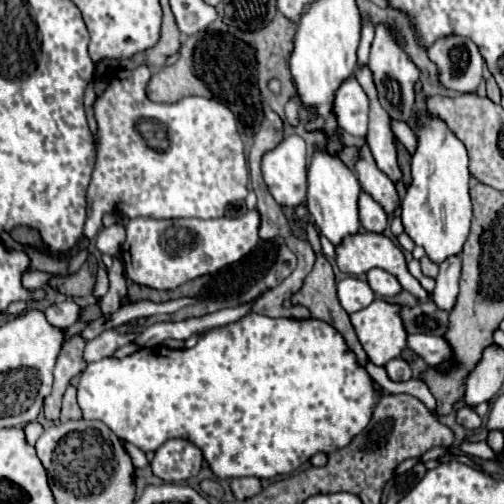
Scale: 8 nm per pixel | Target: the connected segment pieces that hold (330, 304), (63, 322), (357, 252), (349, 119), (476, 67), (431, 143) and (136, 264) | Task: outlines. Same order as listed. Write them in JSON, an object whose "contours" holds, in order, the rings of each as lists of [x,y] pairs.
{"contours":[[[[307,223],[307,241],[311,243],[311,247],[313,247],[317,259],[315,259],[313,271],[307,275],[303,287],[291,297],[291,303],[293,303],[293,305],[303,305],[303,307],[307,307],[307,309],[311,311],[311,317],[321,319],[321,321],[329,323],[331,327],[335,327],[335,329],[343,335],[347,347],[357,355],[357,363],[361,363],[361,367],[365,367],[365,365],[367,365],[367,361],[365,361],[367,355],[365,355],[365,351],[363,351],[363,347],[361,347],[361,343],[359,343],[359,339],[357,339],[357,335],[355,335],[355,331],[353,331],[353,325],[351,325],[351,321],[349,321],[349,315],[347,315],[345,309],[339,305],[339,299],[337,299],[337,285],[335,285],[335,275],[333,275],[333,269],[331,269],[329,261],[325,259],[325,255],[323,255],[323,251],[321,251],[319,233],[317,233],[317,229],[315,229],[313,223]]],[[[67,299],[63,303],[55,303],[55,305],[49,305],[45,311],[45,317],[47,321],[57,327],[57,329],[67,329],[71,327],[73,323],[77,323],[77,317],[79,317],[79,307]]],[[[357,233],[357,235],[351,235],[351,237],[345,237],[345,241],[337,247],[337,265],[343,273],[347,275],[365,275],[369,269],[373,267],[379,267],[379,269],[385,269],[389,271],[391,275],[397,277],[397,281],[401,283],[401,287],[409,293],[413,293],[417,299],[425,301],[429,297],[429,293],[419,285],[419,281],[409,273],[407,269],[407,263],[405,263],[405,257],[401,253],[401,249],[391,241],[387,239],[385,235],[381,233]]],[[[355,77],[347,79],[337,95],[335,95],[335,115],[339,127],[351,135],[365,137],[367,135],[367,113],[369,113],[369,99],[363,93],[361,85]]],[[[445,37],[435,41],[427,55],[437,65],[439,81],[445,89],[477,93],[485,61],[475,43],[465,37]]],[[[433,115],[419,119],[417,153],[411,161],[413,181],[401,201],[401,219],[405,233],[415,245],[421,245],[427,257],[441,265],[445,259],[459,255],[471,227],[471,199],[469,199],[469,157],[465,145]]],[[[247,211],[241,217],[221,219],[131,219],[127,223],[127,239],[121,247],[125,275],[153,289],[177,289],[179,285],[215,273],[243,259],[259,243],[259,211]]]]}

